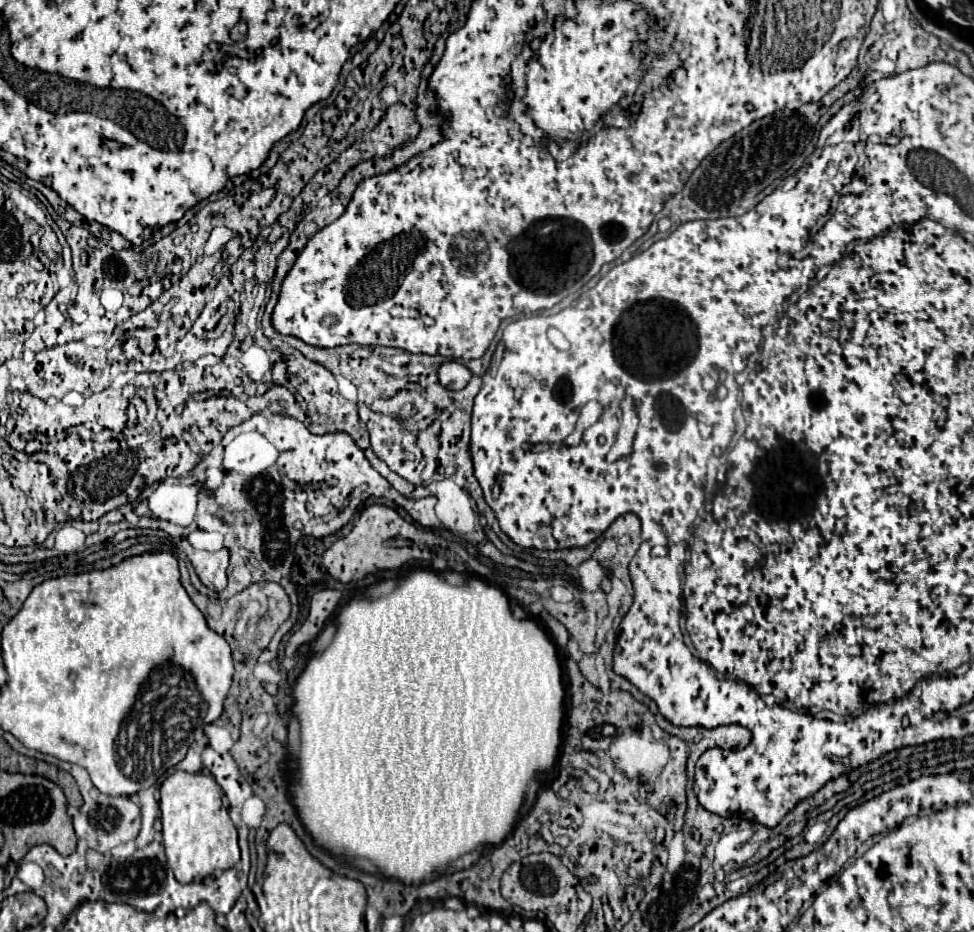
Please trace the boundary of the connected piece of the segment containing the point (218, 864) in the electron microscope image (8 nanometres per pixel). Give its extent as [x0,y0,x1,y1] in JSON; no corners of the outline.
[161,771,239,883]

